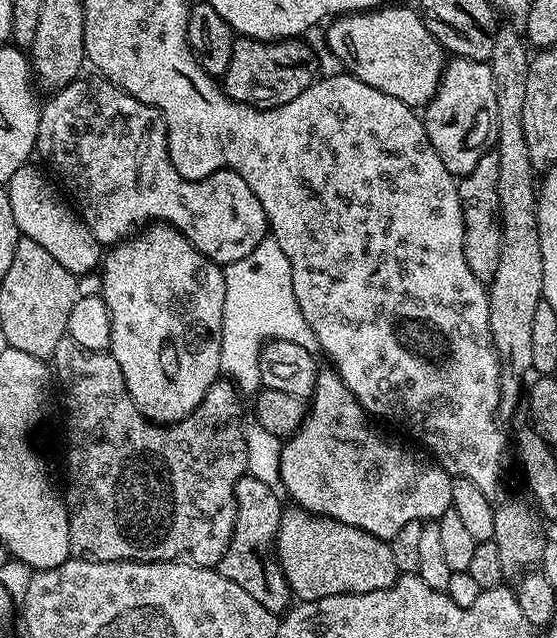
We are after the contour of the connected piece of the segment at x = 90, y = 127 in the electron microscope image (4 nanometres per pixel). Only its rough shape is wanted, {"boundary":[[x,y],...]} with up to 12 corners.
{"boundary":[[107,79],[39,113],[35,151],[99,244],[177,227],[214,263],[269,228],[236,171],[181,177],[167,123]]}

